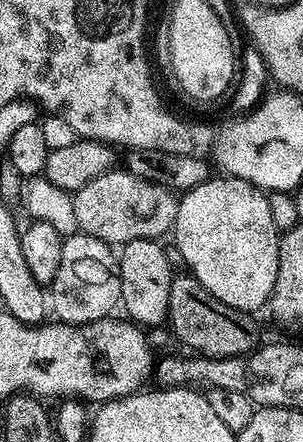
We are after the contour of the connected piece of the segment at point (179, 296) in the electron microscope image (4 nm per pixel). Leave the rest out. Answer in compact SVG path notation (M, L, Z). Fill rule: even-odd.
M192 276L174 277L171 284L168 325L173 325L173 334L185 346L190 346L194 355L203 358L230 358L248 354L258 345L257 326L252 313L236 310L223 300L215 300L203 284Z

